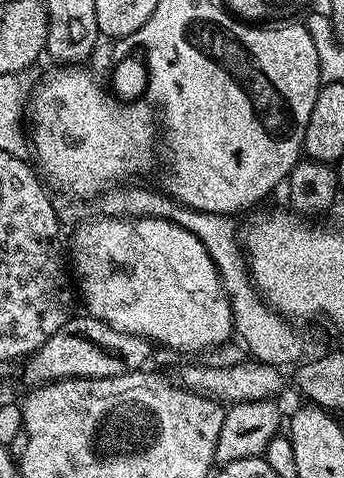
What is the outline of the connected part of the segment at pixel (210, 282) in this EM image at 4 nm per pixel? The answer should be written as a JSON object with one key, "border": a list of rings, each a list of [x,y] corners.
{"border":[[[128,217],[96,218],[91,220],[90,223],[79,224],[74,229],[73,236],[70,239],[68,236],[67,239],[67,255],[71,260],[71,271],[75,276],[75,287],[79,292],[80,302],[81,299],[85,302],[84,310],[88,314],[92,315],[94,319],[111,325],[115,329],[148,339],[150,344],[153,345],[162,343],[163,346],[170,347],[173,351],[205,351],[208,347],[217,347],[220,343],[227,342],[229,338],[231,340],[234,338],[233,310],[229,304],[229,298],[221,284],[217,266],[211,261],[211,253],[207,253],[203,241],[199,241],[199,237],[195,237],[195,233],[191,233],[171,221],[163,221],[162,219],[130,219]]]}

